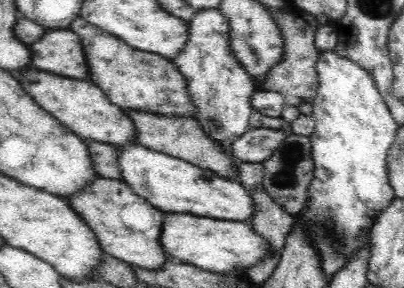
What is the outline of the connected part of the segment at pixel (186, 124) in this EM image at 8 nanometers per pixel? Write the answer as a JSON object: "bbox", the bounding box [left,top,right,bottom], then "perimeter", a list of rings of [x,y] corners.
{"bbox":[123,110,239,178],"perimeter":[[[139,110],[123,111],[131,119],[135,127],[135,142],[137,144],[159,153],[165,153],[171,157],[179,157],[179,159],[198,166],[200,169],[213,171],[221,178],[237,178],[239,176],[238,167],[234,165],[234,159],[230,159],[225,154],[225,150],[204,133],[197,120],[169,118],[159,116],[159,114],[143,113],[143,111]]]}

